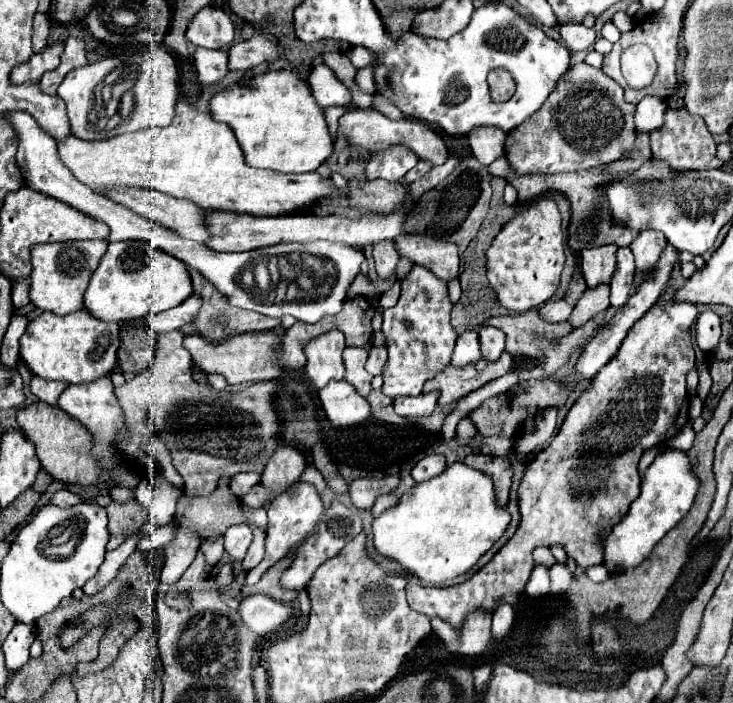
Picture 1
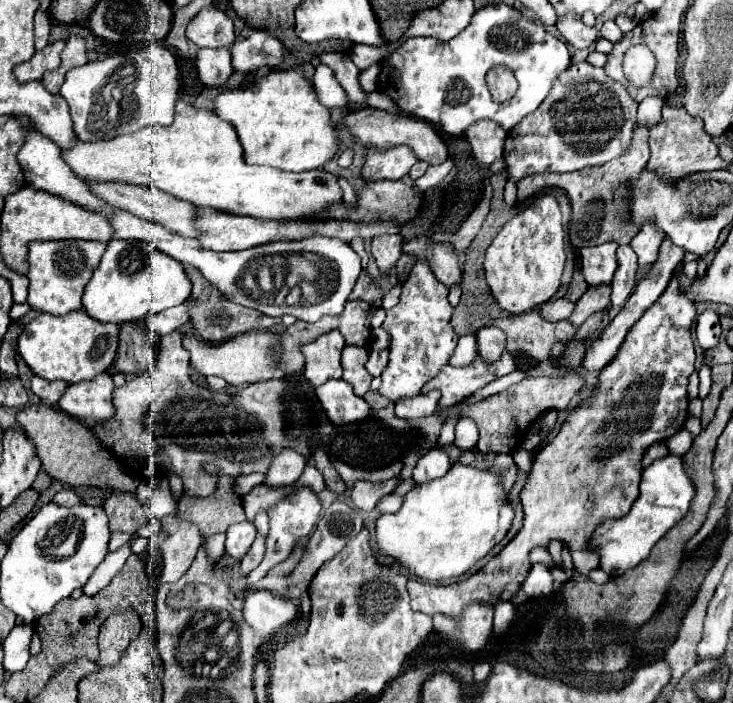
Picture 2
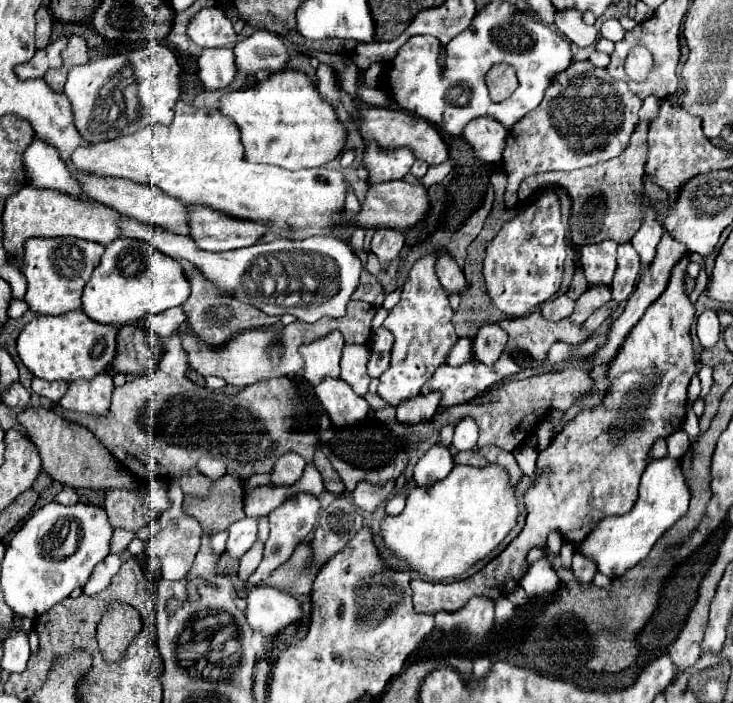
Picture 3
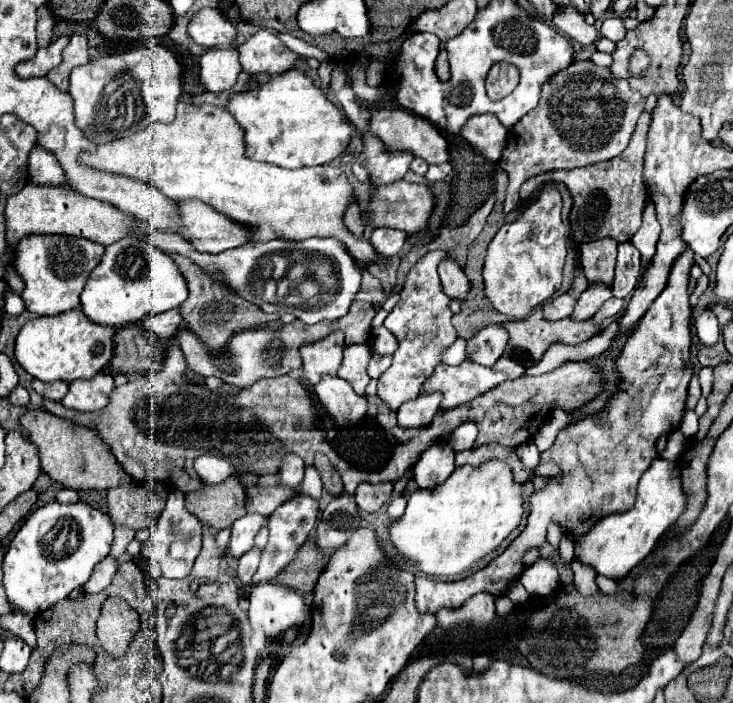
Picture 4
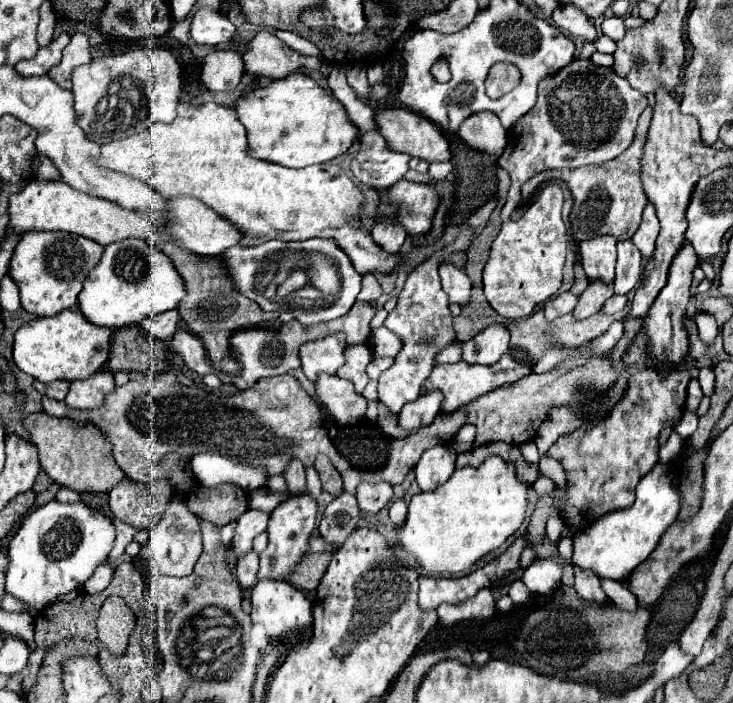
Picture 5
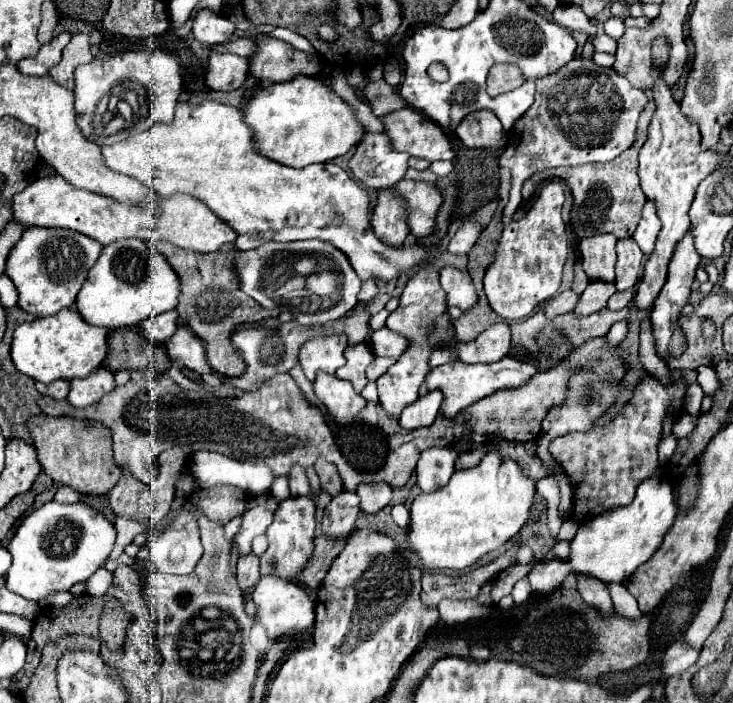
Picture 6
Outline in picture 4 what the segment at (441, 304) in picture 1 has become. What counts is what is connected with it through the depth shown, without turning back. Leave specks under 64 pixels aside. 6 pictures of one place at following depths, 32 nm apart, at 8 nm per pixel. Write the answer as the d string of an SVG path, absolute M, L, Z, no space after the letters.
M428 252L420 258L406 276L406 284L400 292L400 302L384 320L384 326L396 336L398 348L392 354L392 366L378 378L378 396L392 408L398 410L402 402L408 402L420 394L422 384L432 376L434 368L440 364L440 356L448 346L454 344L456 330L450 324L452 310L450 298L444 294L436 266L440 262L440 252Z

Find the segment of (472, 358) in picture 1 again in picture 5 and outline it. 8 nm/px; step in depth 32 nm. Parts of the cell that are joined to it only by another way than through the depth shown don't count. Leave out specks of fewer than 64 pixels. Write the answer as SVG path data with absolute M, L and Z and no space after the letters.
M456 340L454 344L450 344L448 348L444 348L438 356L436 356L436 364L456 364L462 360L462 344L460 340Z

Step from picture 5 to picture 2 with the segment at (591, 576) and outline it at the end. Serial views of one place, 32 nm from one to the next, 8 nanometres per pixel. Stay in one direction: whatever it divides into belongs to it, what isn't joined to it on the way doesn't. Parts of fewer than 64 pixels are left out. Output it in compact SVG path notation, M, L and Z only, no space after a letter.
M676 278L670 280L664 294L644 312L644 316L630 328L624 344L620 346L616 358L602 368L598 386L588 398L574 410L574 418L568 418L560 428L558 444L550 442L542 450L542 472L530 472L526 484L520 492L520 502L524 510L524 522L518 534L502 548L498 556L494 556L480 572L470 576L460 584L450 586L432 586L416 580L408 582L410 604L416 612L424 612L428 616L448 616L458 620L462 612L472 602L486 602L488 606L496 606L500 600L512 600L512 596L522 588L532 562L530 550L536 546L548 546L552 540L562 542L568 548L574 568L584 576L592 568L598 566L598 552L590 548L592 534L606 520L622 518L634 500L638 498L638 484L642 474L642 456L656 440L668 440L676 432L682 430L688 418L688 376L696 370L694 366L694 346L692 346L692 324L696 320L696 306L688 298L682 298Z

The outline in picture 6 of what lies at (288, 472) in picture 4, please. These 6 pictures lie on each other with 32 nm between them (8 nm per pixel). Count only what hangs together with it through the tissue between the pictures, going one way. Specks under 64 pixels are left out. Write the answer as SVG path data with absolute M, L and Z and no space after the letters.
M294 464L292 466L292 472L288 474L288 482L290 482L292 496L294 494L312 496L312 490L310 490L310 484L308 484L308 478L306 478L306 472L304 472L304 468L300 464Z

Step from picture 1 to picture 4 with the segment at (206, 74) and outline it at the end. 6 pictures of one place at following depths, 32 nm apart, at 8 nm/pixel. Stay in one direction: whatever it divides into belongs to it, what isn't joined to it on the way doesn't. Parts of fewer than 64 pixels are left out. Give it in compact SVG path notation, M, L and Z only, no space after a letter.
M212 48L206 50L200 58L200 80L206 90L222 92L234 86L240 74L238 52L226 48Z

